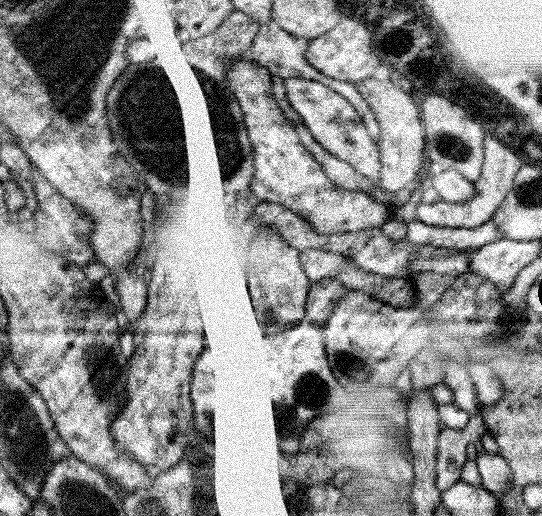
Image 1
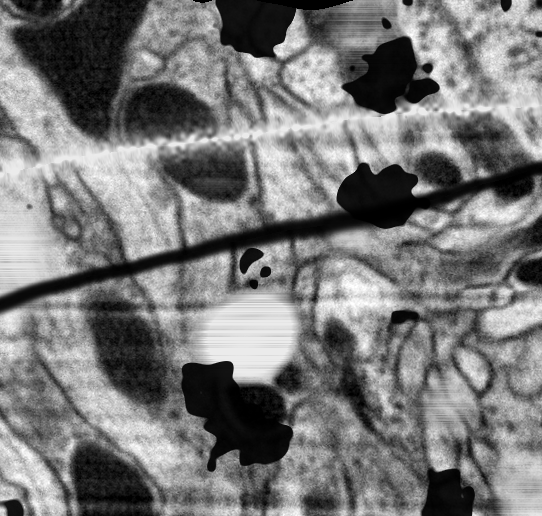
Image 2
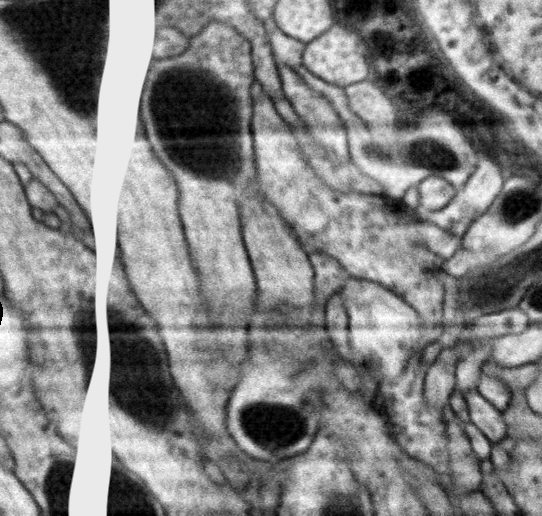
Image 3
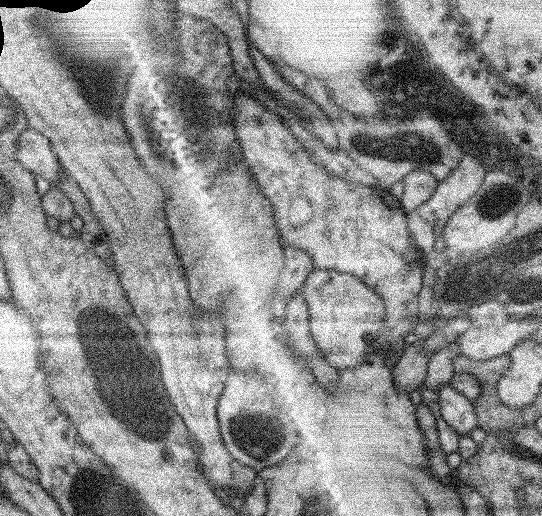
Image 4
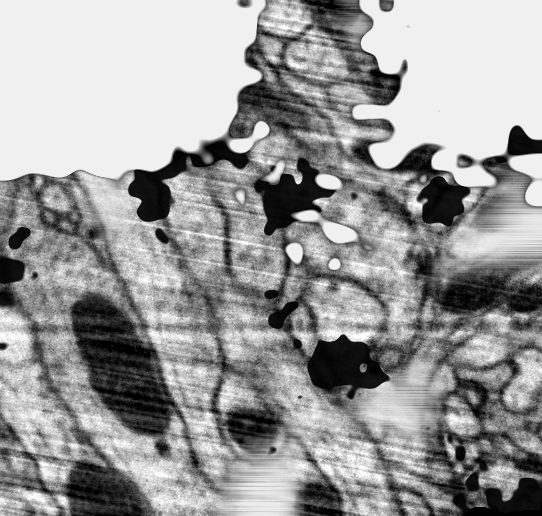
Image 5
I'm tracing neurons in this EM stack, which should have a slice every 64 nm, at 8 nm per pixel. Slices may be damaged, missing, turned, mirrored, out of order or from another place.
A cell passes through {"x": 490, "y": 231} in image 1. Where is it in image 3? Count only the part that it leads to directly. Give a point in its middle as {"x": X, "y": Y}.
{"x": 435, "y": 239}

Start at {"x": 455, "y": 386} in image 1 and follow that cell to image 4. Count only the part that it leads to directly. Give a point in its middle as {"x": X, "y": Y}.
{"x": 456, "y": 409}

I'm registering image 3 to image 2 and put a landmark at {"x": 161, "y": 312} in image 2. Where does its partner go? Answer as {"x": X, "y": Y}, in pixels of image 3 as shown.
{"x": 170, "y": 333}

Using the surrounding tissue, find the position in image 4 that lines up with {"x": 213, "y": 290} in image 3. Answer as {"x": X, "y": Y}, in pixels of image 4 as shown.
{"x": 196, "y": 297}

